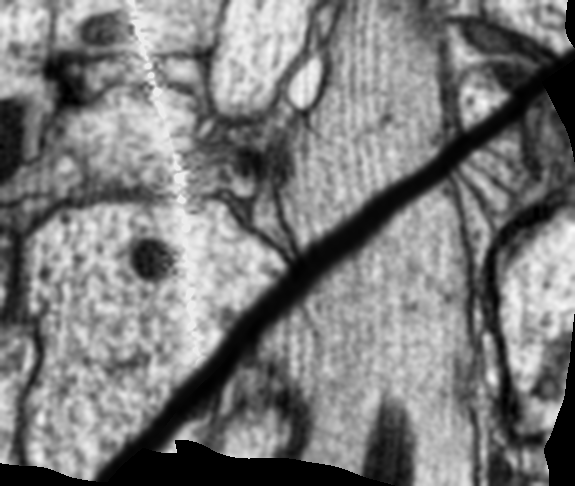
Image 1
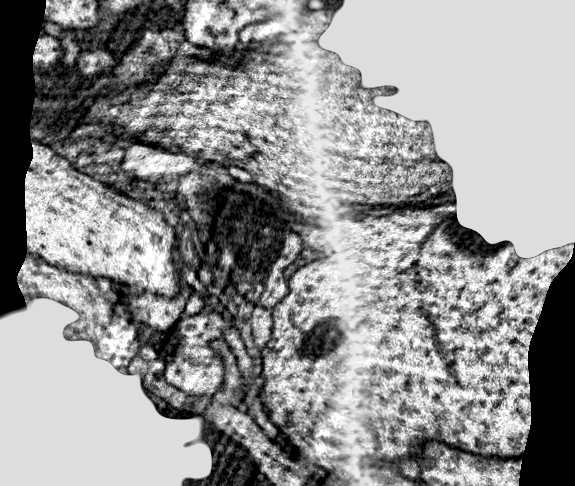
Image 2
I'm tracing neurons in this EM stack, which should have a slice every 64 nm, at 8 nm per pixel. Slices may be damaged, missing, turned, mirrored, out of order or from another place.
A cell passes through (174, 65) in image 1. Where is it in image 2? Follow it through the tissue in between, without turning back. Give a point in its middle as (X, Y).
(157, 313)

